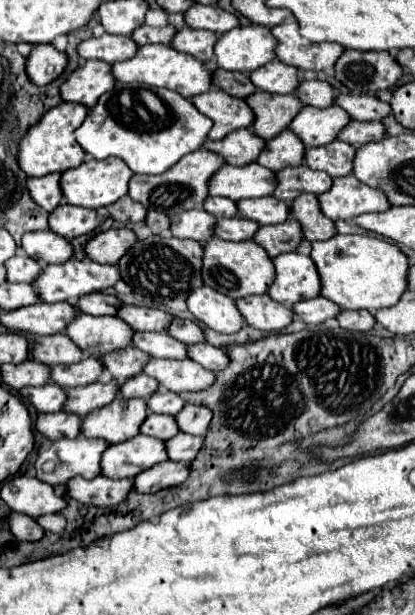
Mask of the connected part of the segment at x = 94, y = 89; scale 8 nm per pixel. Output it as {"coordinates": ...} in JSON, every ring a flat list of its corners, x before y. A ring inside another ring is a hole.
{"coordinates":[[88,60,84,66,74,70,62,84,62,98,66,102,78,102,88,108,94,108,98,98,104,92,110,92,114,84,116,80,110,64,102,60]]}

